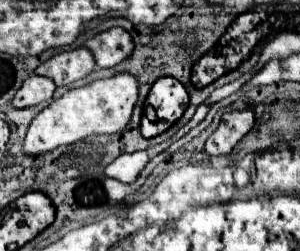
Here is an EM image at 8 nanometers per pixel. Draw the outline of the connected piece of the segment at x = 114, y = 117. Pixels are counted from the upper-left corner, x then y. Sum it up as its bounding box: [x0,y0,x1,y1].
[22,73,138,157]

